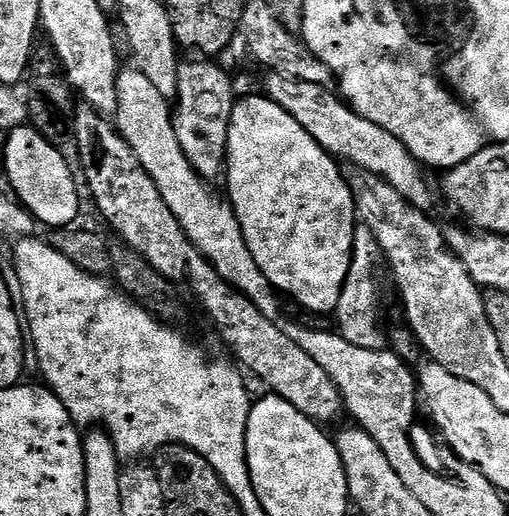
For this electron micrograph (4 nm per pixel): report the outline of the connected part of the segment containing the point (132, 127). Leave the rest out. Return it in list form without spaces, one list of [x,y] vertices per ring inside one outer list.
[[[135,65],[121,70],[116,76],[116,92],[118,93],[118,109],[114,116],[114,126],[124,140],[134,149],[134,157],[146,169],[146,173],[158,185],[158,193],[162,193],[162,201],[170,205],[170,213],[182,225],[186,237],[206,257],[206,261],[229,283],[235,291],[240,291],[268,319],[279,320],[281,296],[274,290],[272,283],[258,269],[258,261],[254,261],[254,253],[246,245],[246,237],[242,237],[242,225],[238,225],[238,217],[234,213],[227,198],[215,195],[209,184],[186,161],[186,153],[182,153],[182,145],[178,145],[178,133],[174,133],[172,117],[173,108],[169,100],[158,93],[158,88],[146,78]]]

